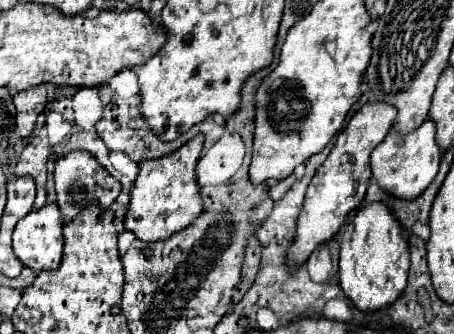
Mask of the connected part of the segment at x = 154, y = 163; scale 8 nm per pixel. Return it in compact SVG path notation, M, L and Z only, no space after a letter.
M196 135L186 145L160 159L140 161L140 171L134 181L124 229L132 231L142 241L160 241L188 227L202 213L202 195L196 181L196 163L200 159L204 135Z

